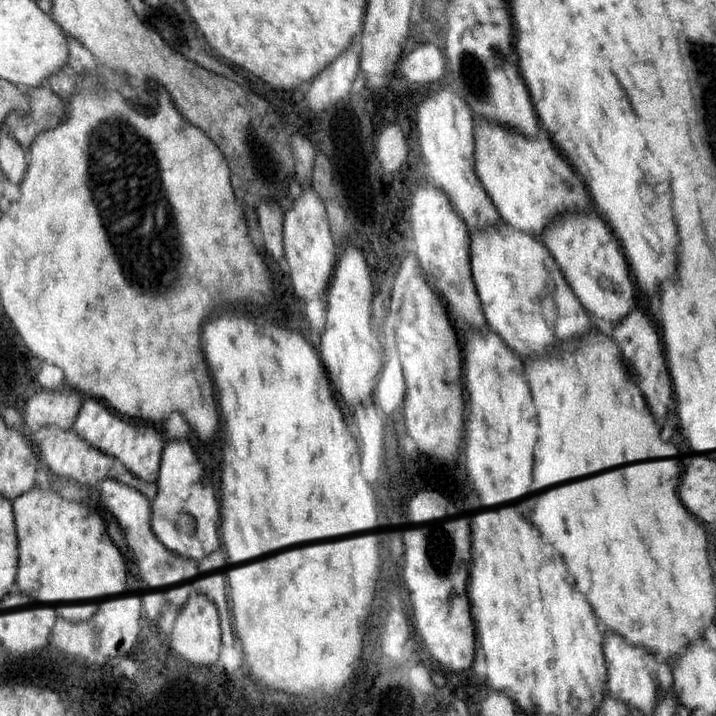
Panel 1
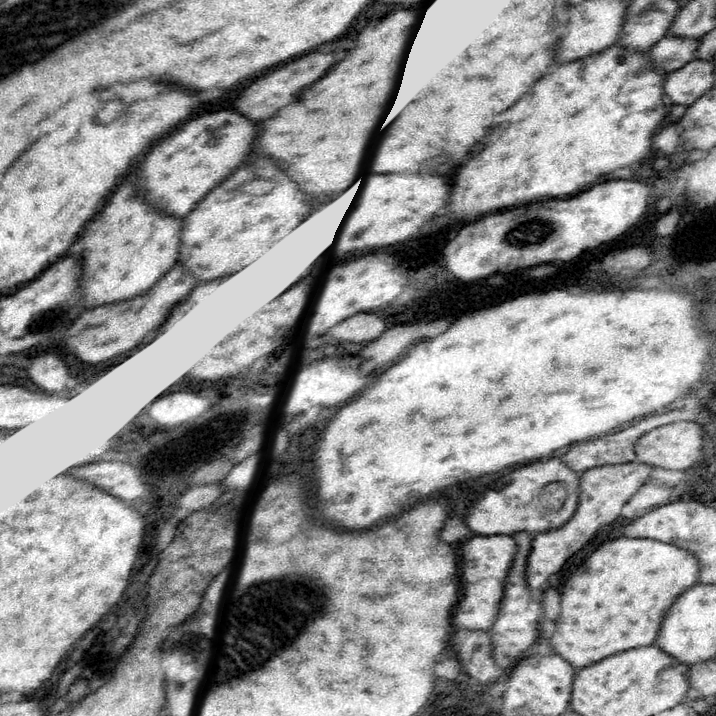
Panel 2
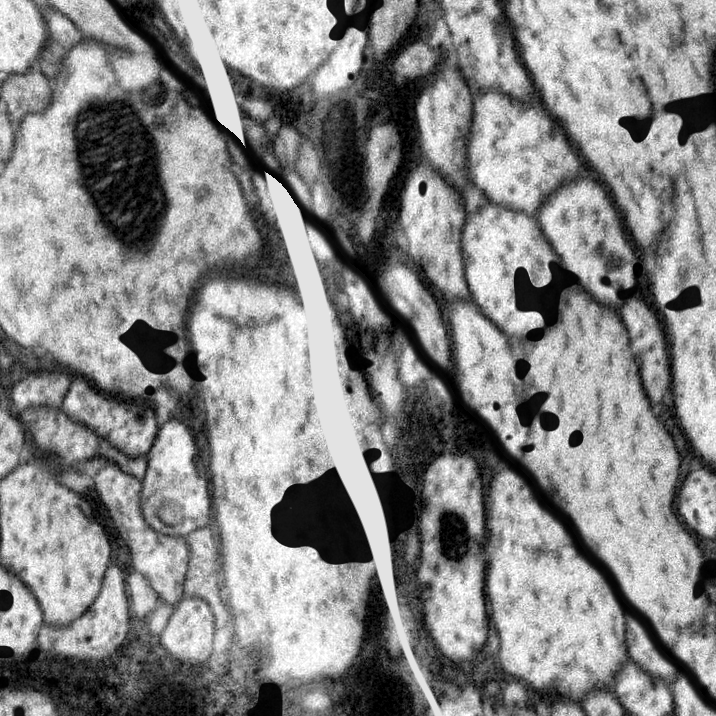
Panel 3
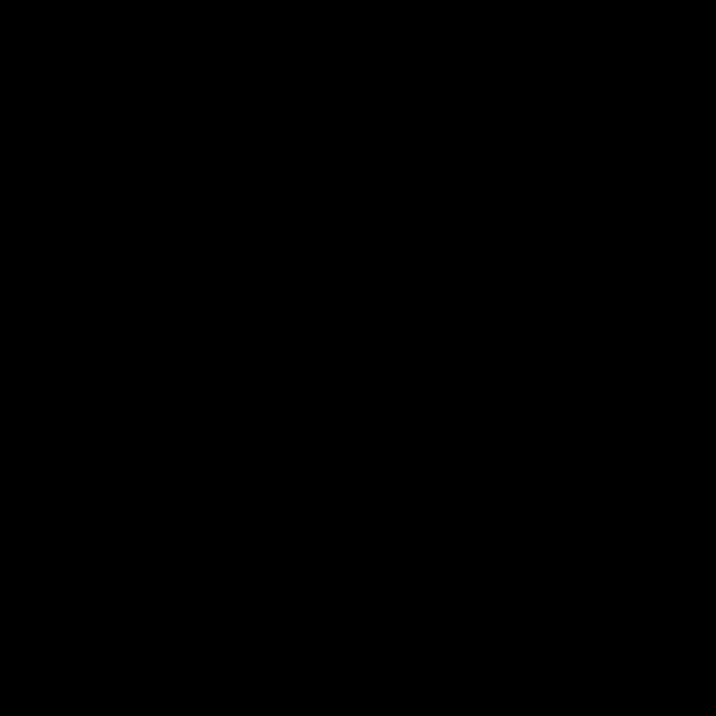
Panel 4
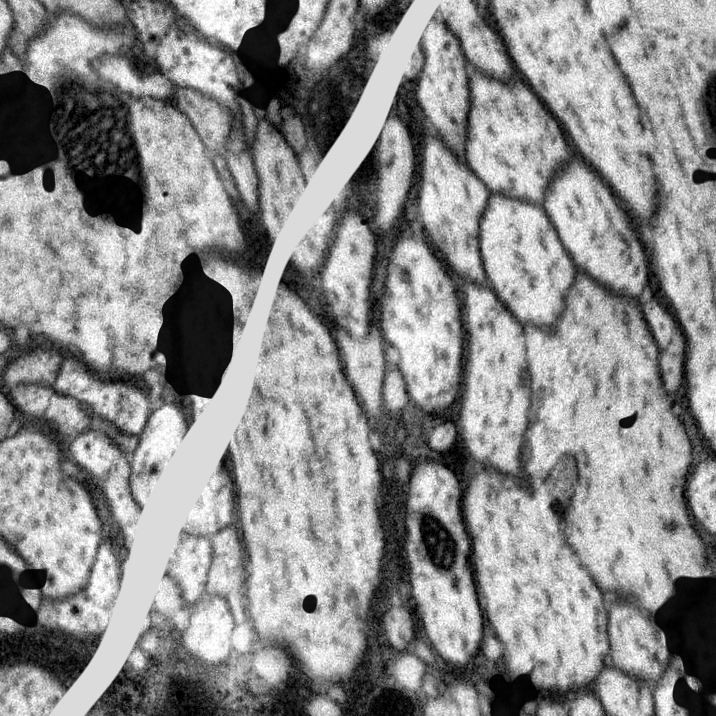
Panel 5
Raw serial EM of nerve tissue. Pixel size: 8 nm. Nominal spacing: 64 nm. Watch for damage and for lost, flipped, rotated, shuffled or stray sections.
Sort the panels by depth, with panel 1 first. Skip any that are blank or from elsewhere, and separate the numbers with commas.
1, 2, 3, 5

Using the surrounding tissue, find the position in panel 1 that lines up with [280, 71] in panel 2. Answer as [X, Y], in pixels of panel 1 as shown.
[660, 353]

